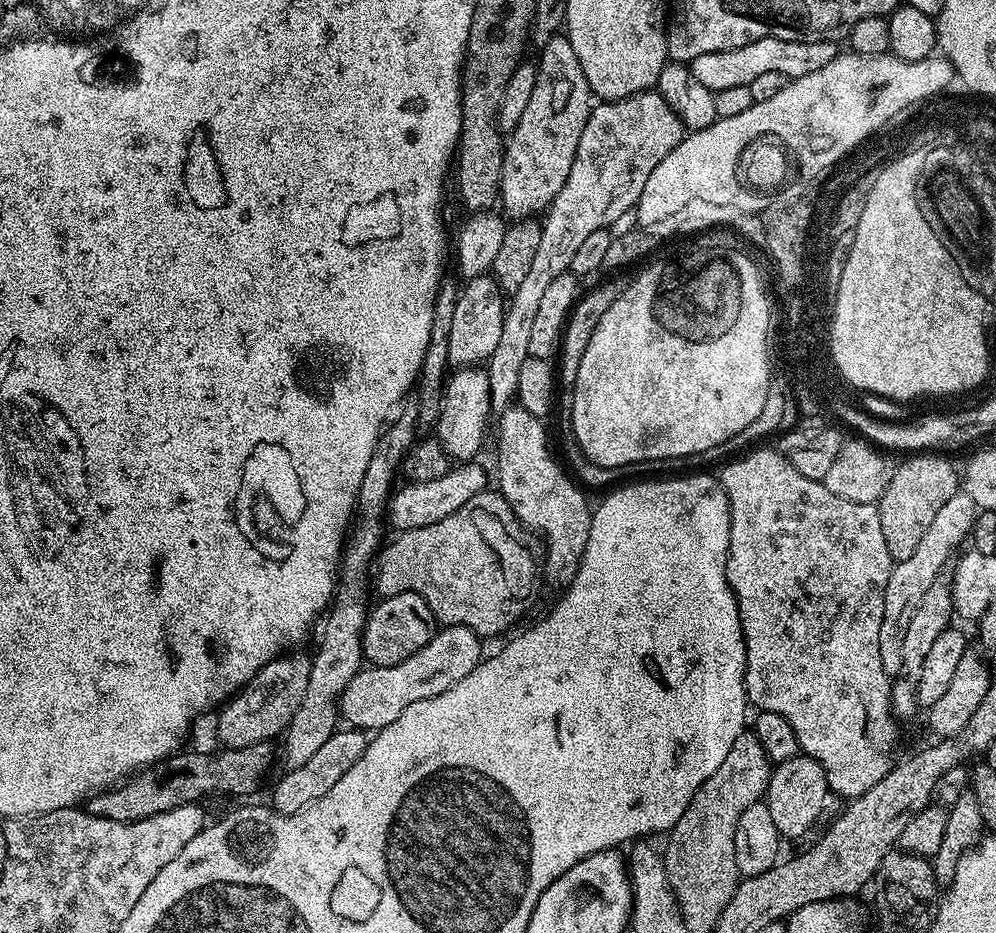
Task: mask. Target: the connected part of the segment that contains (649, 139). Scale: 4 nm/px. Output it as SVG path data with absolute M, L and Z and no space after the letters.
M656 90L639 92L633 96L627 96L621 100L610 100L595 105L586 122L586 130L582 130L582 138L578 141L578 154L574 154L574 166L570 166L570 174L566 178L566 186L558 190L554 202L548 211L543 213L540 229L542 239L538 241L538 251L534 254L530 271L526 278L518 286L516 292L511 293L504 310L502 322L502 334L494 354L486 361L486 371L490 378L490 398L493 409L503 410L513 403L518 386L518 374L522 371L522 362L526 362L530 350L530 334L534 318L539 309L539 304L545 291L554 283L558 274L569 271L570 262L575 252L582 247L582 242L594 230L603 228L611 229L624 215L635 209L638 198L642 194L642 186L646 186L646 178L658 162L668 159L670 150L678 146L678 142L684 139L686 127L678 114L666 102L666 98Z

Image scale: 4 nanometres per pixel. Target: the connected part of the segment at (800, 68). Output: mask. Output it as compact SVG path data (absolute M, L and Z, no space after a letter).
M758 38L758 42L750 42L746 46L738 46L738 50L718 50L710 54L701 54L690 62L692 76L709 92L718 93L733 86L748 86L762 74L777 73L787 76L789 80L797 80L806 74L814 74L814 70L822 70L822 66L834 62L838 55L838 44L835 40L826 42L786 42L782 38Z

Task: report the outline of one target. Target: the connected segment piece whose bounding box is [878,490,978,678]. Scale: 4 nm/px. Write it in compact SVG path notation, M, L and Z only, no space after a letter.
M958 490L954 498L950 498L938 510L934 522L922 534L922 542L914 549L914 554L905 560L893 563L890 582L886 582L886 598L882 602L882 627L878 634L878 650L882 654L882 670L886 670L889 678L899 677L902 673L902 642L906 642L906 630L914 619L918 606L922 606L922 597L926 590L941 579L944 567L953 559L952 551L959 546L960 540L967 541L972 535L972 527L976 521L977 506L974 498L963 490Z

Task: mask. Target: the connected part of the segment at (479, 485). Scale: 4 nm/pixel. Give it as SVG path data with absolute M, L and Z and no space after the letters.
M460 462L455 466L449 467L442 478L430 478L430 482L421 484L408 482L403 486L397 487L388 499L387 523L396 527L397 533L405 532L411 528L421 528L431 526L434 522L442 522L446 514L454 514L454 510L462 510L470 498L474 498L479 492L485 491L484 484L490 480L490 476L484 473L484 468L480 462Z

